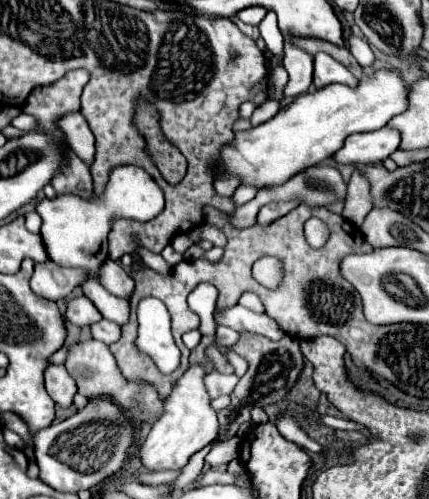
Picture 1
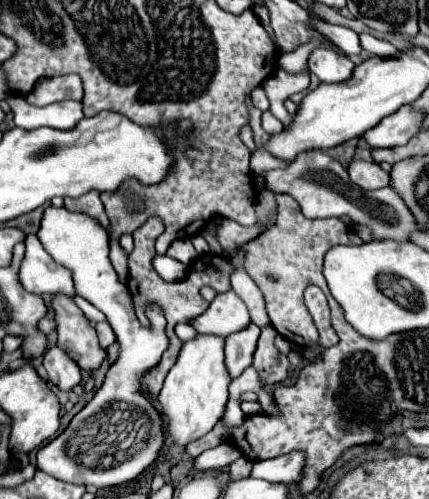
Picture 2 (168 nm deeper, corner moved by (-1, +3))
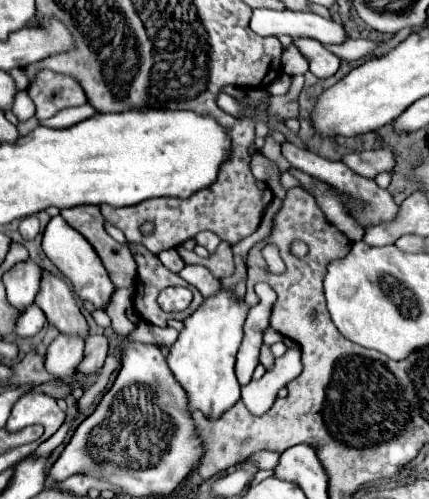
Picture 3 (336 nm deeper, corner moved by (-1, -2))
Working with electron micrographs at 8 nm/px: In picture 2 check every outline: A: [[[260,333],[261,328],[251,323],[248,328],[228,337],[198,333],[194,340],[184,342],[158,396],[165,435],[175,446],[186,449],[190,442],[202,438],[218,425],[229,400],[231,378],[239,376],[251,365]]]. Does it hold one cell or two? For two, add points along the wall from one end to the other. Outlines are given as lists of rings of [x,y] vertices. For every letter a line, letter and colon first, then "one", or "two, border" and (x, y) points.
A: two, border (225, 337), (224, 364), (231, 377)

